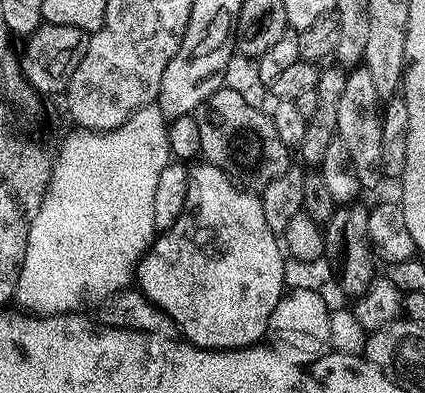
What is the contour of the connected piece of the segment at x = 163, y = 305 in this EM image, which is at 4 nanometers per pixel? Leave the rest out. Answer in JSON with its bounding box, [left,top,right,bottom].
[135,161,287,351]

